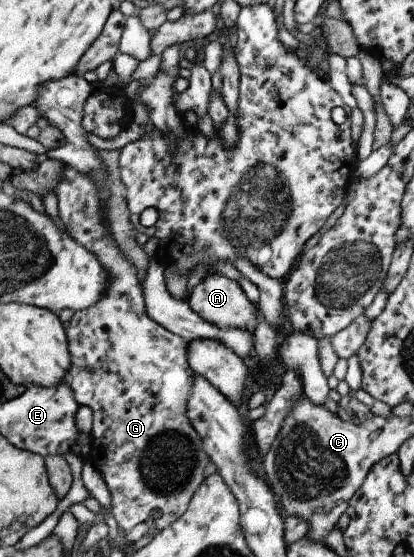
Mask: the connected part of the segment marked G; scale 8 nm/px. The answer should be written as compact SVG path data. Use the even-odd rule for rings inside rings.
M67 165L65 171L65 179L59 187L57 187L57 195L59 199L59 214L66 226L67 231L71 235L81 242L85 247L90 248L92 252L95 252L99 259L102 259L102 263L106 264L107 269L111 272L111 286L107 291L107 295L97 303L97 305L90 307L86 310L77 312L74 320L68 327L68 335L71 341L71 353L74 356L74 366L71 371L70 384L75 393L79 403L82 406L91 406L91 409L95 411L94 428L93 428L93 451L91 451L86 461L93 463L97 466L97 469L104 475L107 485L113 494L113 511L112 515L116 518L117 523L125 529L127 532L133 531L139 523L153 523L150 529L150 533L162 532L178 522L190 510L191 501L195 495L198 494L204 484L205 477L207 477L207 467L211 463L212 457L205 451L205 444L203 436L199 435L199 430L194 426L193 421L190 418L190 401L191 395L194 394L195 379L197 379L197 373L194 367L191 367L190 351L191 342L185 339L182 335L177 335L172 332L170 328L163 327L162 323L157 323L153 317L151 317L150 311L147 311L146 292L142 284L142 279L139 276L139 269L135 267L135 263L127 257L126 252L119 247L119 241L115 239L114 232L108 222L106 216L106 202L103 200L103 191L99 187L99 181L95 179L93 175L83 173L83 171L76 170L75 167Z

